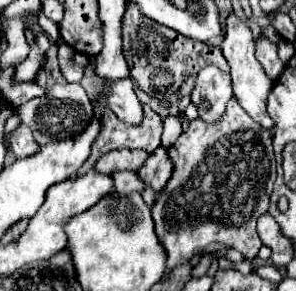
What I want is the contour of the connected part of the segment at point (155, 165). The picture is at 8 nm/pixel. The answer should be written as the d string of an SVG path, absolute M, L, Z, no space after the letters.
M158 146L158 150L154 150L150 154L150 158L144 162L144 166L138 170L140 178L154 190L160 192L162 186L166 186L166 182L170 180L170 174L174 172L174 164L170 162L168 150L164 146Z

